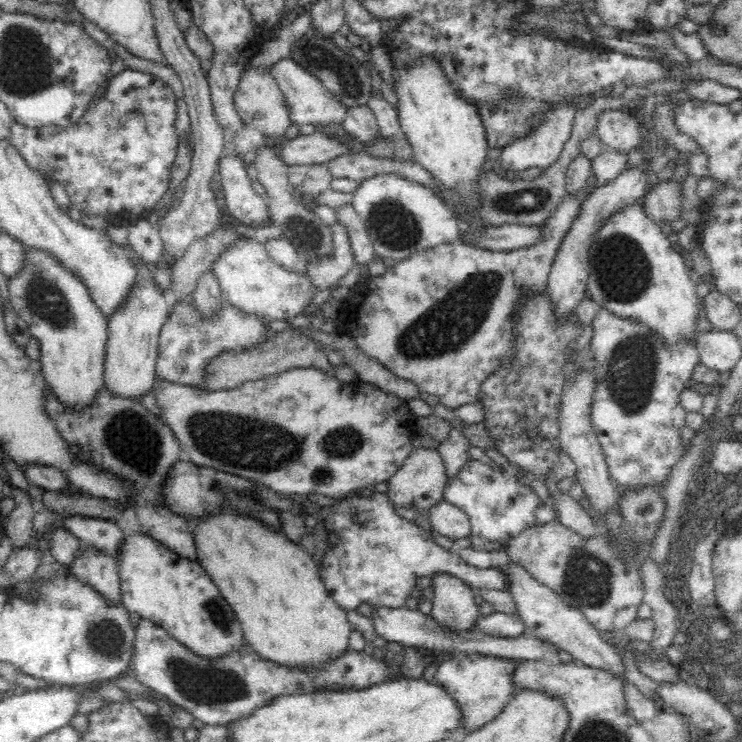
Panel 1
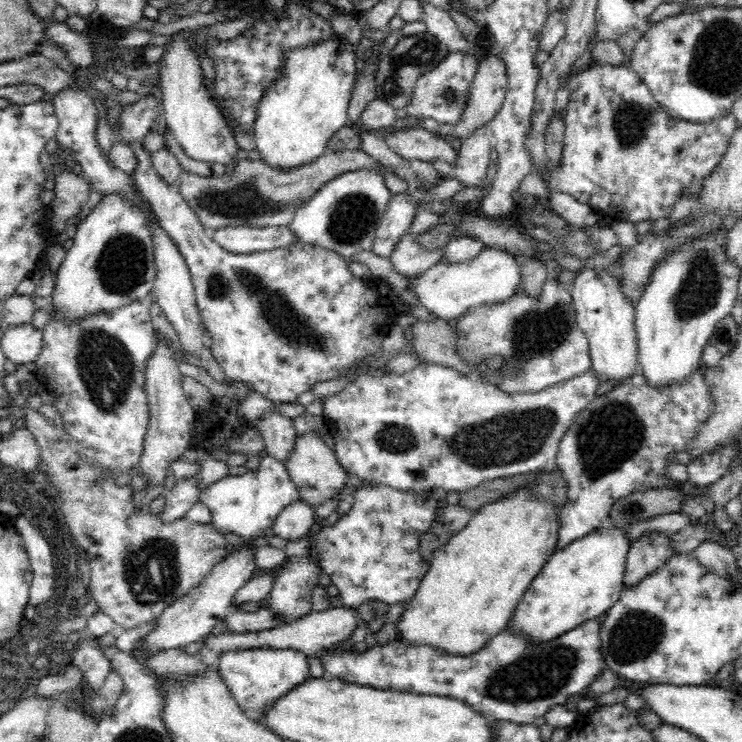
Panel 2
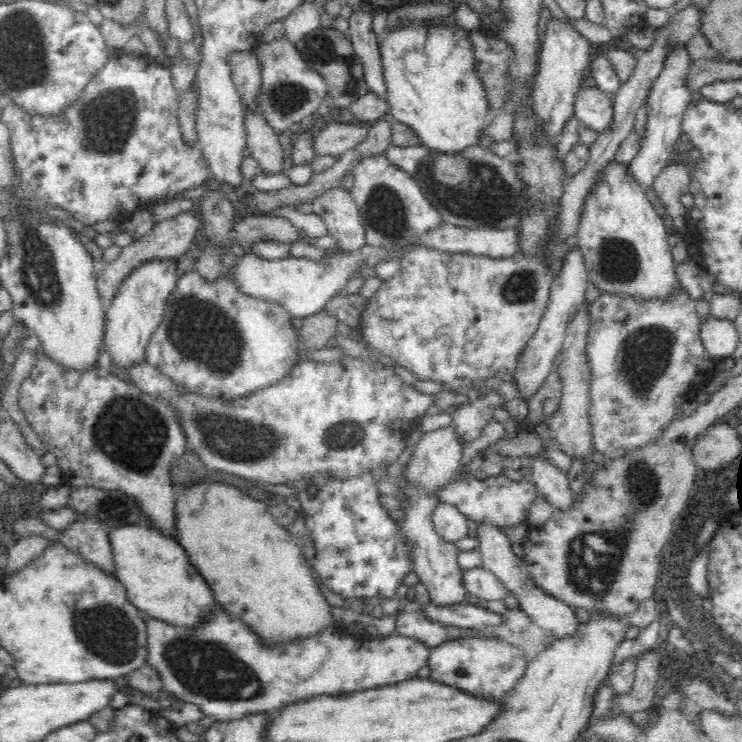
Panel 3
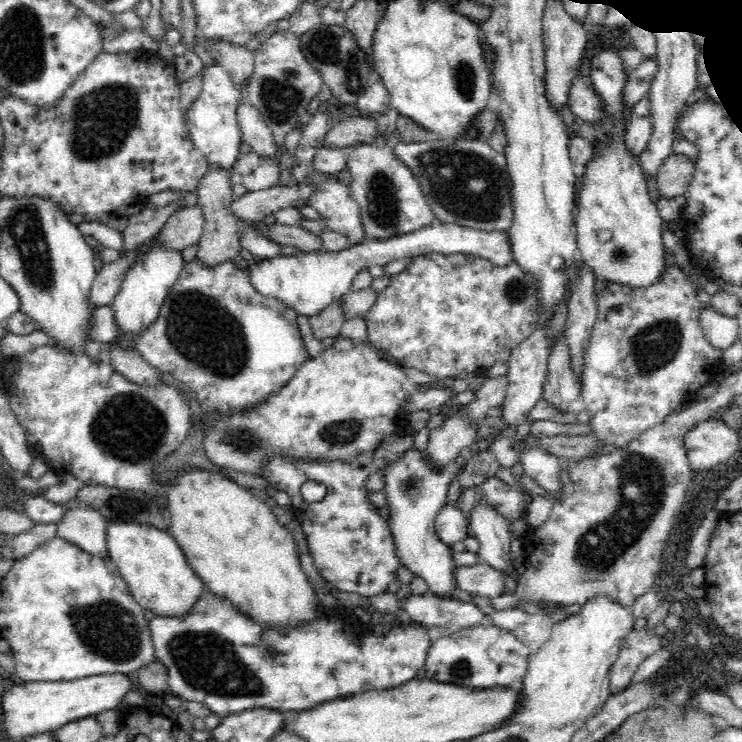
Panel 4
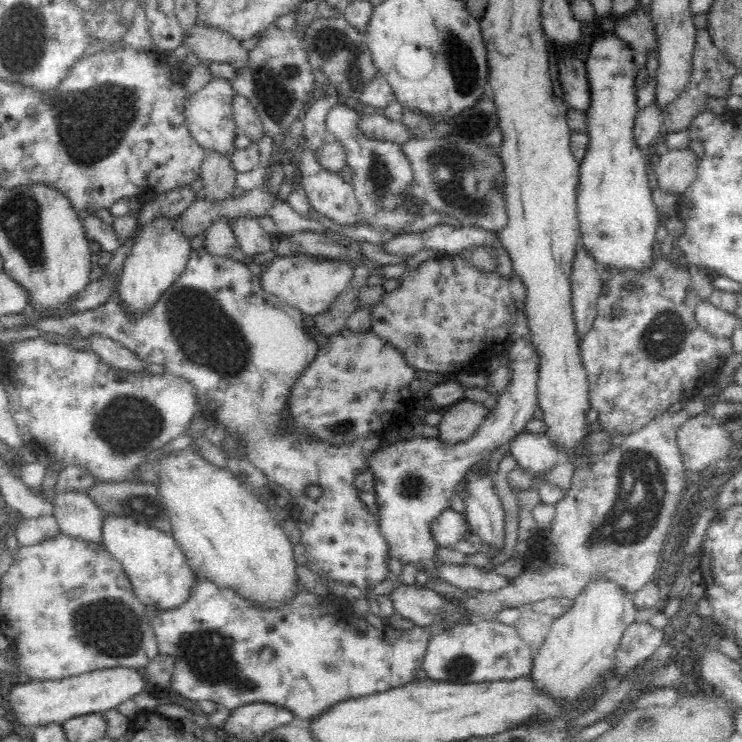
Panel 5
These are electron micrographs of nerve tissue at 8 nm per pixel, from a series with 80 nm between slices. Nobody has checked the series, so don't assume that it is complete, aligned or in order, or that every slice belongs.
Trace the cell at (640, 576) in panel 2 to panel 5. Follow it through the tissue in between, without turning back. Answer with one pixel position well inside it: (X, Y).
(77, 516)

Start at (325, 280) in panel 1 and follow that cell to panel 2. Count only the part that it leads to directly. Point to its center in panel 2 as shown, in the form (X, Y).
(407, 259)

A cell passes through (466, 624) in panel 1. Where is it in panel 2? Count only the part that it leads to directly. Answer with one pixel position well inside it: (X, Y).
(289, 599)

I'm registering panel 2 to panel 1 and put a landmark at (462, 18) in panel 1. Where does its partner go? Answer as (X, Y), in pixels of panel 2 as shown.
(279, 18)

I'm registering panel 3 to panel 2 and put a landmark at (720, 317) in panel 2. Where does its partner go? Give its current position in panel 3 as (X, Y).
(21, 317)

